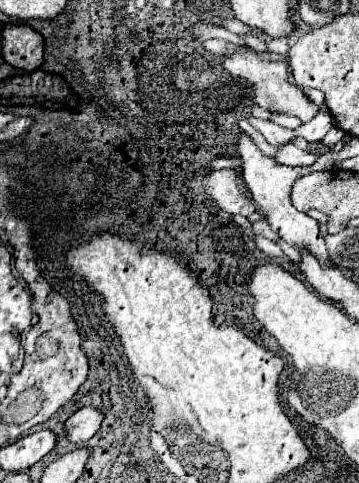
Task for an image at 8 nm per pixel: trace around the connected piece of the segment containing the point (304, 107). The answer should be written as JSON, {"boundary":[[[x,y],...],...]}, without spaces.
{"boundary":[[[242,45],[244,49],[242,51],[236,51],[232,55],[228,55],[222,65],[224,69],[240,79],[240,81],[246,81],[252,89],[254,89],[254,101],[268,109],[268,111],[278,111],[278,113],[290,113],[290,115],[296,115],[302,119],[302,123],[308,123],[316,113],[318,113],[318,105],[314,105],[300,87],[292,85],[288,81],[288,67],[284,61],[268,61],[268,59],[262,59],[258,53],[250,51],[246,45]]]}

